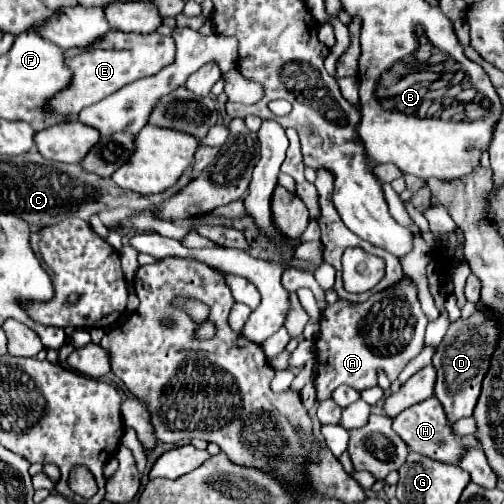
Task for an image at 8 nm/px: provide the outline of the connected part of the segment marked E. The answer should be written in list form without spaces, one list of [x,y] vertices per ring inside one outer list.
[[[120,30],[108,32],[106,40],[88,50],[66,50],[66,64],[72,68],[74,78],[72,84],[62,90],[56,98],[52,98],[52,110],[64,114],[78,114],[82,108],[100,102],[102,98],[114,94],[122,86],[140,80],[144,76],[152,76],[160,72],[164,66],[172,64],[176,54],[176,44],[172,36],[154,34],[124,34]]]

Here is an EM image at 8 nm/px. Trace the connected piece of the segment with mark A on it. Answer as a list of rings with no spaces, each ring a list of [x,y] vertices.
[[[408,276],[380,294],[372,294],[362,304],[348,302],[344,298],[328,304],[322,312],[320,332],[314,344],[316,362],[320,364],[314,380],[318,400],[330,398],[334,388],[340,384],[348,384],[358,392],[372,388],[378,382],[380,372],[384,372],[390,380],[398,378],[404,366],[424,348],[426,324],[428,318],[420,308],[416,284]]]

